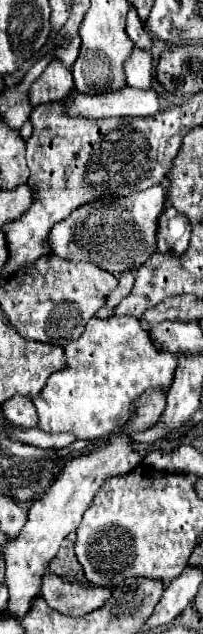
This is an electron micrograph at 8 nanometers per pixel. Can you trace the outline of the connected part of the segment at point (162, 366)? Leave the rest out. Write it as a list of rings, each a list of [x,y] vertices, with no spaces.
[[[94,316],[88,324],[84,334],[68,342],[64,346],[66,350],[66,360],[68,368],[60,370],[58,374],[52,374],[48,384],[38,396],[38,414],[40,414],[40,430],[44,432],[70,432],[78,440],[96,440],[102,438],[116,428],[120,428],[130,412],[130,404],[148,388],[154,386],[170,386],[174,380],[174,370],[176,370],[176,358],[174,354],[160,352],[154,348],[150,342],[148,334],[142,330],[140,322],[130,316],[110,316],[106,320]]]

